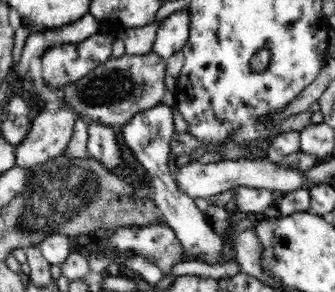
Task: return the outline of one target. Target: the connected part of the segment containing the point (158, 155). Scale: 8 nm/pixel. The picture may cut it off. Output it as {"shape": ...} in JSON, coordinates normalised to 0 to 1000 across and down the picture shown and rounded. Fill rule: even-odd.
{"shape":[[[469,353],[457,370],[403,390],[385,418],[373,418],[373,425],[346,442],[361,455],[367,500],[397,527],[403,555],[427,582],[439,582],[436,603],[445,630],[457,637],[457,675],[466,685],[478,733],[487,733],[487,750],[519,791],[564,884],[624,908],[666,904],[672,897],[666,887],[666,825],[630,781],[630,771],[615,753],[615,736],[582,702],[582,682],[555,661],[549,664],[531,644],[522,599],[499,568],[510,469],[525,452],[522,428],[516,428],[513,366],[493,360],[493,353]]]}

